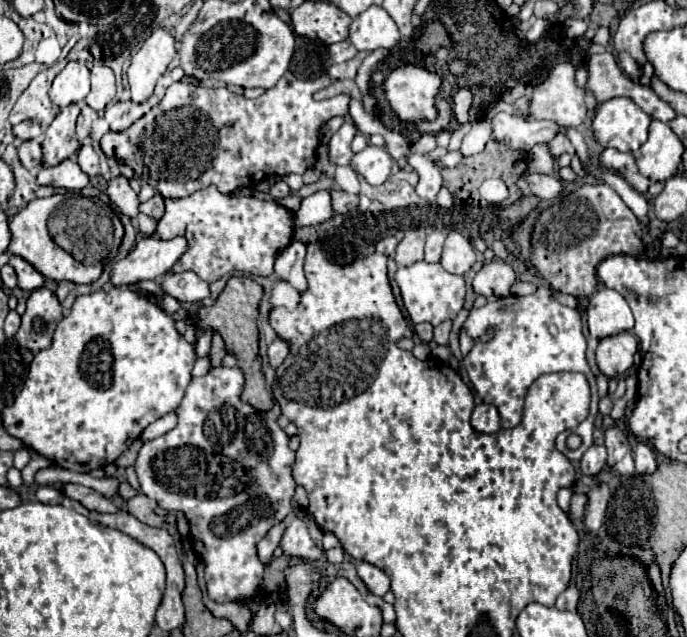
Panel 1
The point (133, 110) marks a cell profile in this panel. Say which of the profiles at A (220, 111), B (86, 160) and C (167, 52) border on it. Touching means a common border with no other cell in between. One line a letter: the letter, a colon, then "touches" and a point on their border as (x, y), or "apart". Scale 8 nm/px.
A: touches (142, 115)
B: apart
C: touches (145, 100)

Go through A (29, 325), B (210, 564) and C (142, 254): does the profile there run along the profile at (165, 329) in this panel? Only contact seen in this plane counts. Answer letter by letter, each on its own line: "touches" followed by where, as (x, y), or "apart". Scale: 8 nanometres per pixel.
A: touches (52, 335)
B: touches (183, 395)
C: touches (117, 286)

